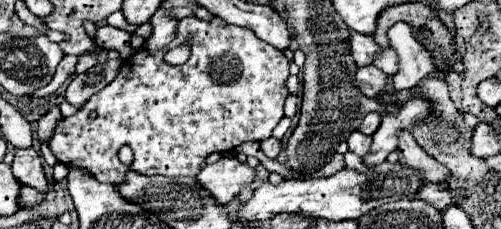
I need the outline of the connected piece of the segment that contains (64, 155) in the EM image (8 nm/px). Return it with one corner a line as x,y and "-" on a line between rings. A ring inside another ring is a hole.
196,16
182,18
178,24
176,44
186,42
188,36
194,36
194,44
190,58
182,66
170,66
164,62
164,54
170,48
162,48
156,52
142,48
134,56
124,60
118,76
106,88
94,94
74,116
62,118
48,142
56,160
66,166
88,170
98,182
116,184
124,178
124,172
128,170
128,166
118,160
118,150
122,144
128,144
134,152
132,170
140,174
148,176
162,174
170,178
196,176
208,154
212,152
226,154
248,140
260,142
264,138
270,138
272,128
284,116
284,100
288,96
286,78
290,76
290,72
284,54
274,46
256,38
252,32
248,32
248,28
228,26
220,18
214,18
212,22
198,20
-
226,56
228,56
228,76
224,66
-
92,110
98,112
94,120
88,118

